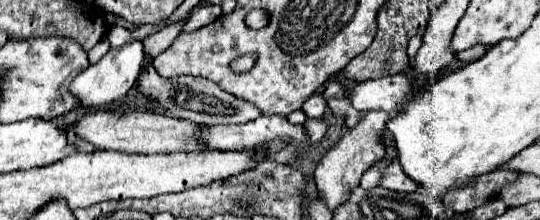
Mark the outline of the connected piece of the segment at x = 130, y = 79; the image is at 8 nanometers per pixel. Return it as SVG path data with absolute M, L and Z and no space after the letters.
M139 40L131 42L131 44L125 44L121 48L113 48L97 64L83 70L83 74L79 74L71 82L71 94L85 108L111 106L111 104L119 102L133 88L133 84L137 82L137 76L143 68L143 62L145 62L145 54L143 54L143 44Z

